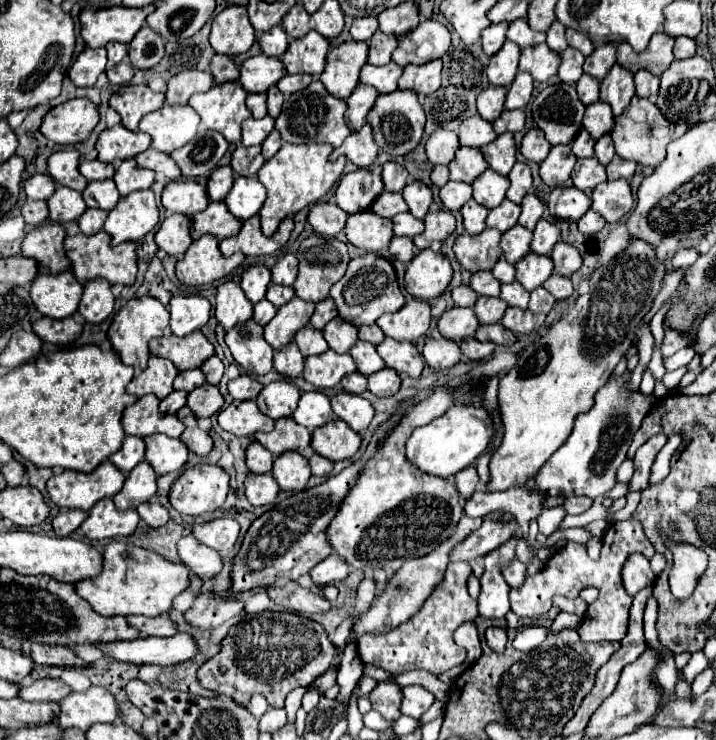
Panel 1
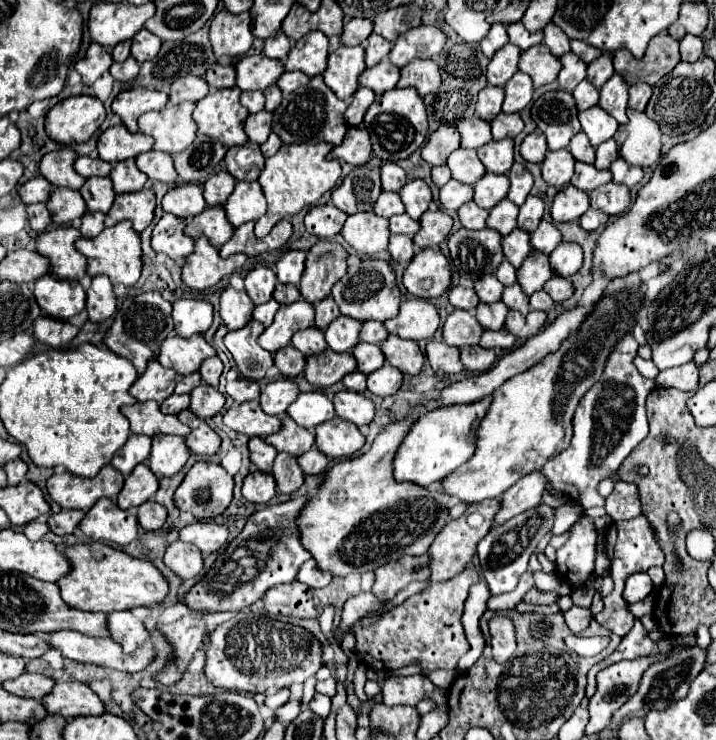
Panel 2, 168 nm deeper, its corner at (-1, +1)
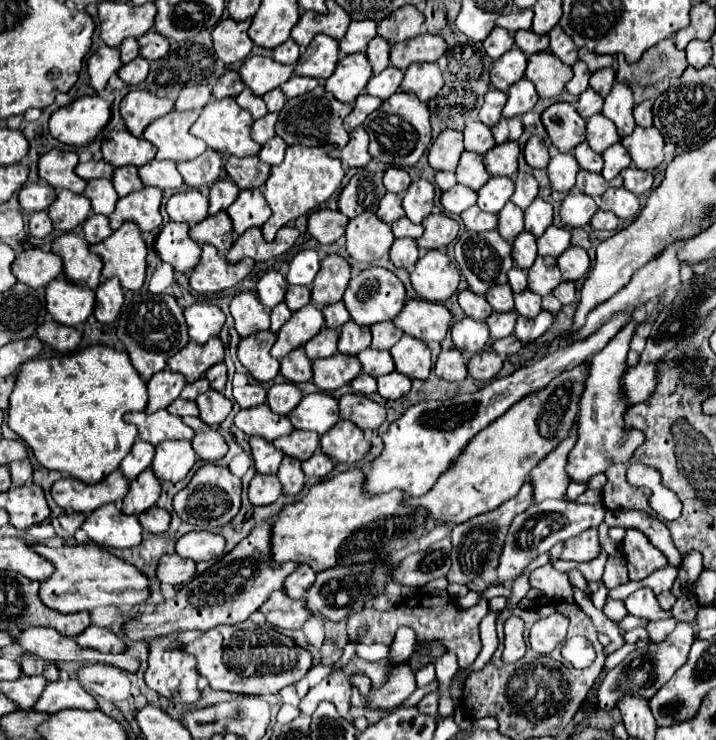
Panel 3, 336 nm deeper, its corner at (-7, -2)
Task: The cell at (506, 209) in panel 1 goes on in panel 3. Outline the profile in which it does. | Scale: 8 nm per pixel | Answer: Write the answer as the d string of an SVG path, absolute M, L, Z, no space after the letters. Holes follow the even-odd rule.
M509 202L501 212L499 212L499 234L507 240L513 242L517 234L523 232L523 210L515 208L513 202Z

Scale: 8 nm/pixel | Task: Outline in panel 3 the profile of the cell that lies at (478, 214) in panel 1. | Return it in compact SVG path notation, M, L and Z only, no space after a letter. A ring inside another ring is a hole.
M477 206L467 208L461 214L461 220L473 232L485 232L485 230L495 230L497 228L497 216L495 214L487 214Z

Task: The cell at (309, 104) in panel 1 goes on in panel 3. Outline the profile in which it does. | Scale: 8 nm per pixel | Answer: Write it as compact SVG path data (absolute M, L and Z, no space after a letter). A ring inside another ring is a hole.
M317 86L315 90L287 100L283 110L279 112L279 120L275 124L275 132L285 140L287 146L323 146L323 144L335 144L343 148L347 144L349 134L343 128L343 118L353 110L351 104L339 102L333 94L329 94L323 86Z

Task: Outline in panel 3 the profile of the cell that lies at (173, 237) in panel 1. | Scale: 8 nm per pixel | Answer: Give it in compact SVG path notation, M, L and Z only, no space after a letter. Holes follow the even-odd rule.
M167 222L163 226L155 250L159 258L171 264L177 272L193 270L201 256L201 246L189 238L189 226L179 222Z

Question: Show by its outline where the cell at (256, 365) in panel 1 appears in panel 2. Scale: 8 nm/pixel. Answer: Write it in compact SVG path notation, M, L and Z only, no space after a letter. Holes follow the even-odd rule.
M251 319L245 327L225 335L225 347L231 351L241 375L253 381L263 379L265 371L273 365L273 355L257 343L263 329L265 327L259 321Z

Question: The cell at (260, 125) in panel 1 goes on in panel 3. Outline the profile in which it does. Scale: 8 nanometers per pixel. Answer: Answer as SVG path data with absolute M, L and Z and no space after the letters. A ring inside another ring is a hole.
M265 114L263 118L255 120L255 124L251 126L251 138L257 144L265 144L269 138L275 136L275 122L277 122L277 114Z

